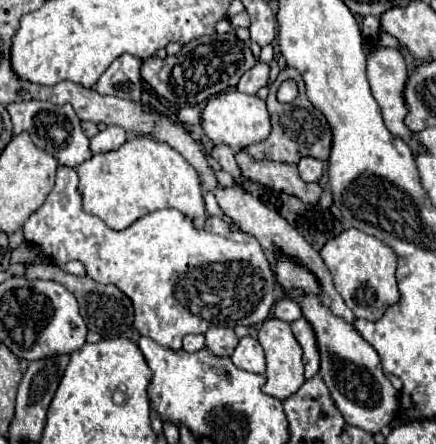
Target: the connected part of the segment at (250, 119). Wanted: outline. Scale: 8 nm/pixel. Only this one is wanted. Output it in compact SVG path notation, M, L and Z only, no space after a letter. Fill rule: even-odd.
M233 89L219 93L207 101L207 105L203 109L201 125L203 125L205 135L215 145L223 143L223 145L229 145L231 149L243 149L253 143L261 143L269 137L269 131L271 131L271 119L269 119L265 101L259 99L257 95L245 95L245 93L239 93Z

